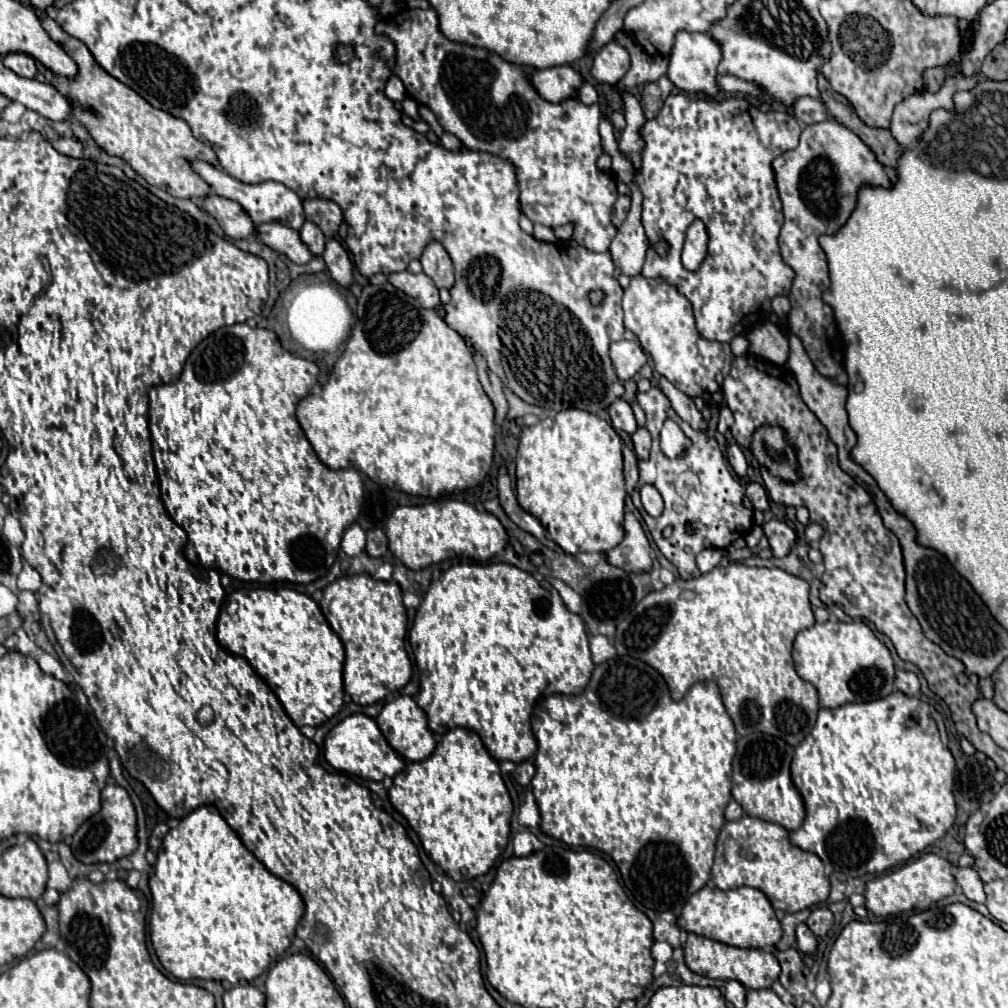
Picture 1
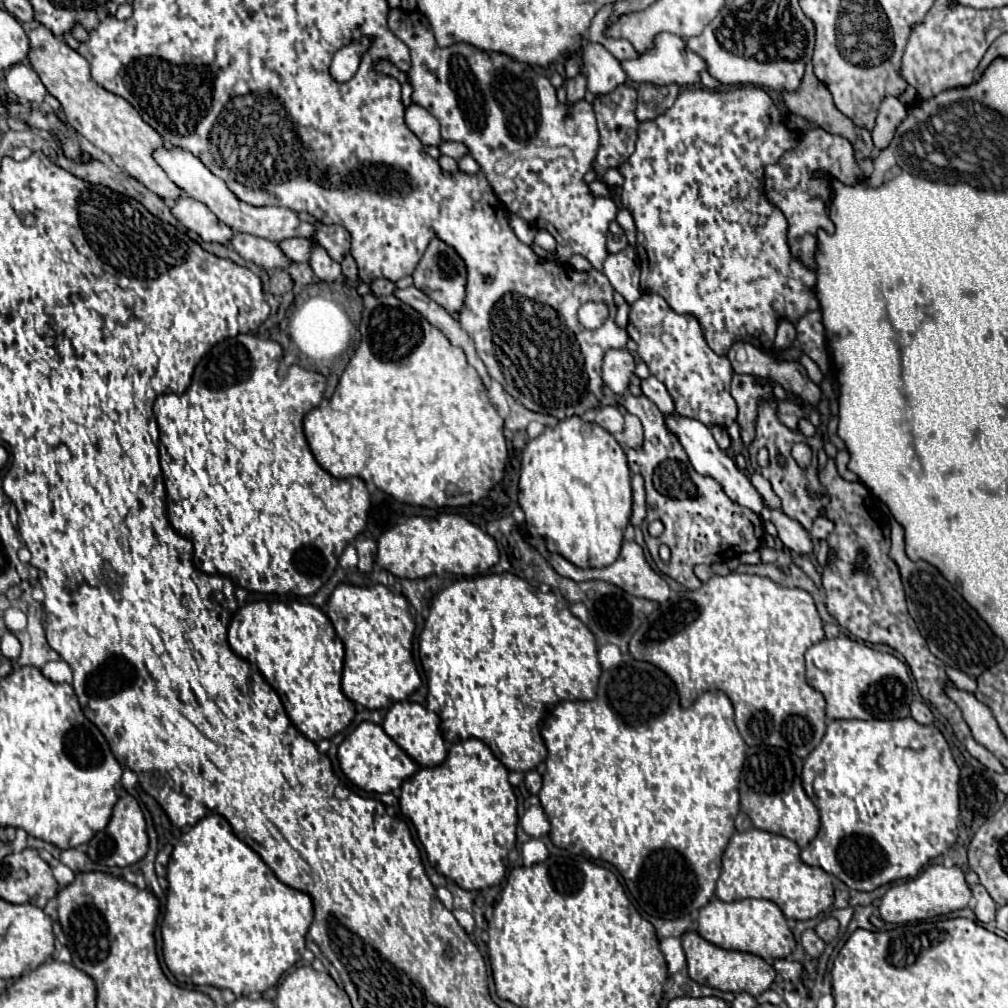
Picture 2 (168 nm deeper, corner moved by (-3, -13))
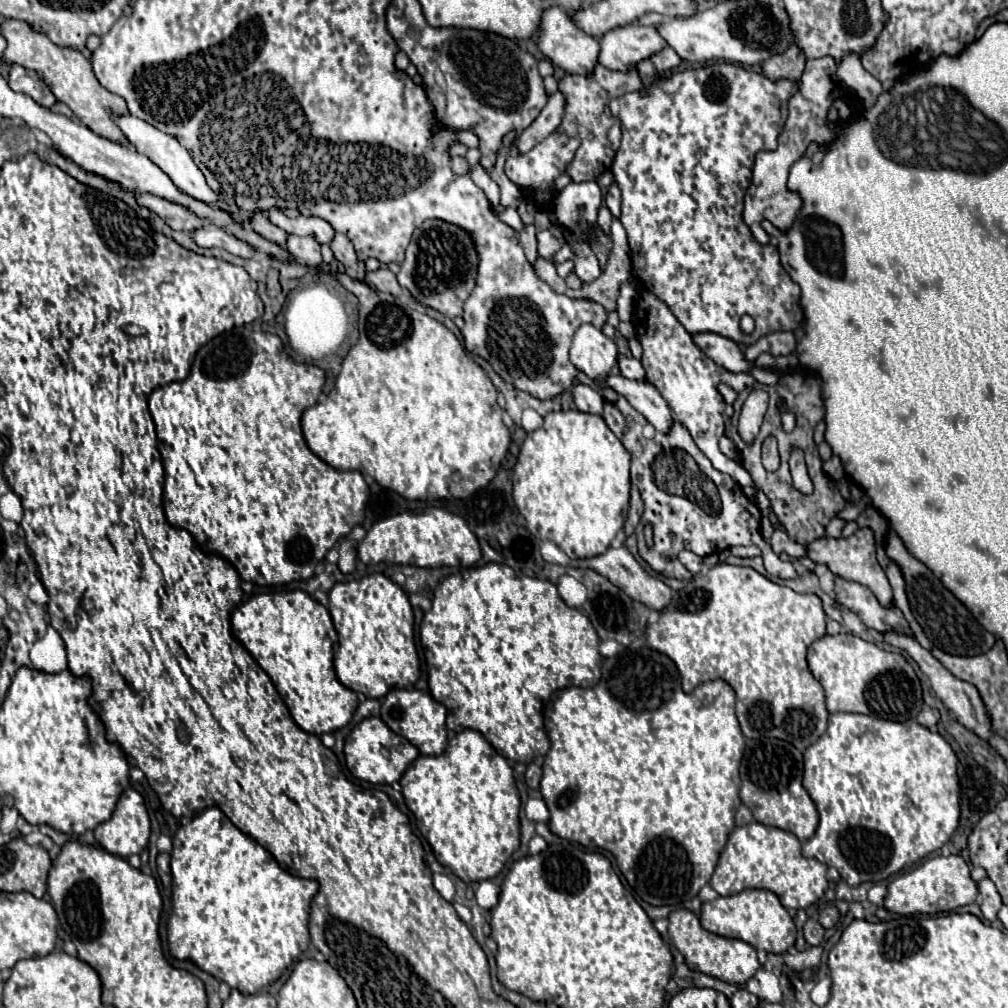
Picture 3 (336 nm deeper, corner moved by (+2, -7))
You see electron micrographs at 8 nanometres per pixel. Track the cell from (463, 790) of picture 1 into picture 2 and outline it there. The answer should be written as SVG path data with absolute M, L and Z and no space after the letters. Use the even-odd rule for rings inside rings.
M468 738L450 748L446 760L434 768L420 768L412 778L402 784L400 810L414 824L418 838L428 854L428 862L438 874L454 880L464 890L482 890L496 886L506 876L508 852L516 844L516 796L508 782L508 770L494 758L492 750L476 740Z

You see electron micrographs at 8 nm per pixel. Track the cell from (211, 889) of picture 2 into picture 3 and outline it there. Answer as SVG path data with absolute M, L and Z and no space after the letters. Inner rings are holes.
M217 806L203 810L173 838L173 914L169 918L169 950L175 958L191 958L201 970L227 982L241 994L255 994L275 980L309 946L309 910L319 890L317 880L303 880L285 872L277 860L243 834Z

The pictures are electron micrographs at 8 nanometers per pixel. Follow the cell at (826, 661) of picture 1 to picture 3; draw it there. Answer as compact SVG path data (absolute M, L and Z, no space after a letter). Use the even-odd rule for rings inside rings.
M853 634L823 636L815 640L809 648L807 662L813 676L825 688L829 712L859 712L881 720L905 722L915 720L925 706L921 682L903 654L881 650Z

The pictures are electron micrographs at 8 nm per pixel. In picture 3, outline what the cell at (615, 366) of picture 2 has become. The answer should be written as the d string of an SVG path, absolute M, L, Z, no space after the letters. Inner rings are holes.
M581 324L573 334L571 362L589 378L605 376L617 362L617 344L591 324Z

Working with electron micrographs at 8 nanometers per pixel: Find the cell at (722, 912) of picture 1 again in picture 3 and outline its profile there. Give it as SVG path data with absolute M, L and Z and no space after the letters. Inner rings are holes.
M743 890L733 896L719 896L711 902L705 902L701 908L701 924L713 934L739 938L743 942L749 942L753 948L771 954L785 954L787 948L795 944L797 934L793 916L771 890Z

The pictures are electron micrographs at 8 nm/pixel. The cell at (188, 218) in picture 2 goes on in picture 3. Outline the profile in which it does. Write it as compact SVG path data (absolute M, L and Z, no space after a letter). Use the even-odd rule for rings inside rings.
M133 192L133 196L135 196L139 206L145 206L151 212L155 212L173 230L191 232L193 228L201 228L203 226L201 220L197 220L197 216L189 216L189 212L185 212L185 208L181 208L179 204L169 204L169 200L161 200L161 198L151 196L151 194Z

